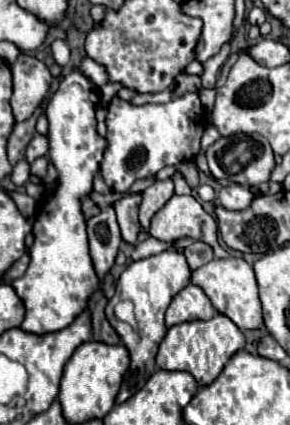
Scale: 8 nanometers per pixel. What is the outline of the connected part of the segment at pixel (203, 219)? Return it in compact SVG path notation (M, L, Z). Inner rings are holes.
M173 196L151 220L149 234L163 242L177 238L195 238L213 248L215 258L227 258L229 254L217 242L217 222L207 214L193 196Z

